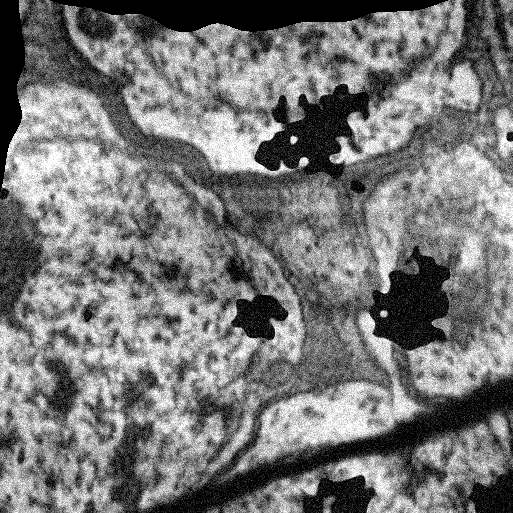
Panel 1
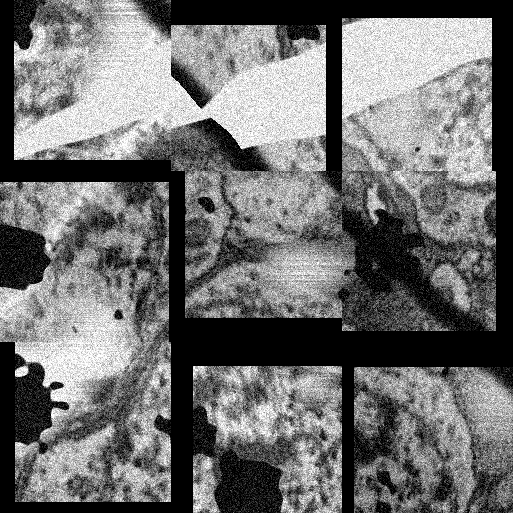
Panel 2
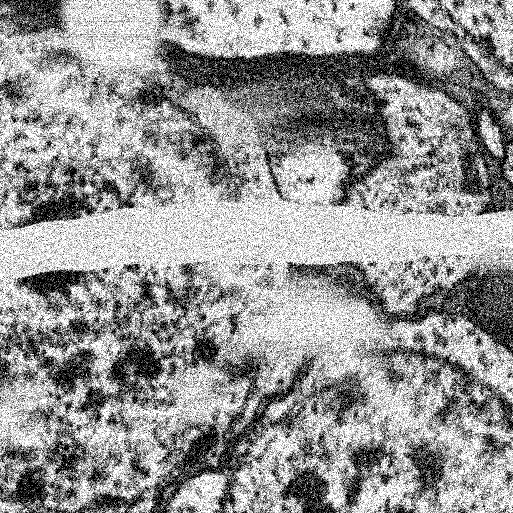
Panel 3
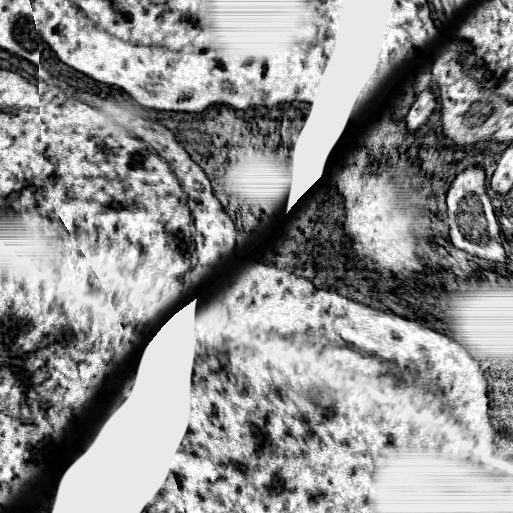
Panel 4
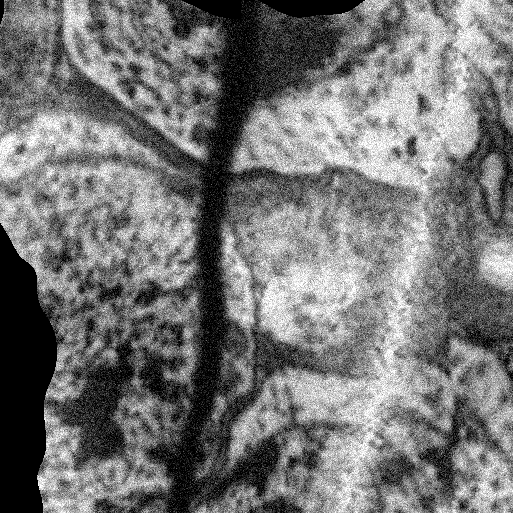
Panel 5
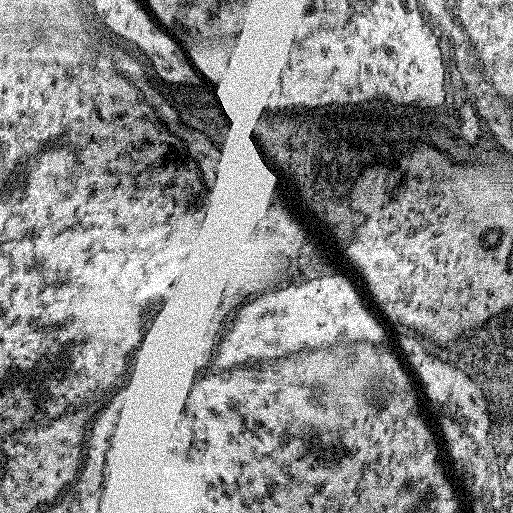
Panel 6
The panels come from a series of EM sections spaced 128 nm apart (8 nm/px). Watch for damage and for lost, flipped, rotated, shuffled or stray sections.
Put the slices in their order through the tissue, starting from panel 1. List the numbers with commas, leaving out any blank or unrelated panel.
1, 6, 4, 5, 2, 3

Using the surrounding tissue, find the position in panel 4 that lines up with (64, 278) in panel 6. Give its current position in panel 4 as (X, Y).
(94, 351)

